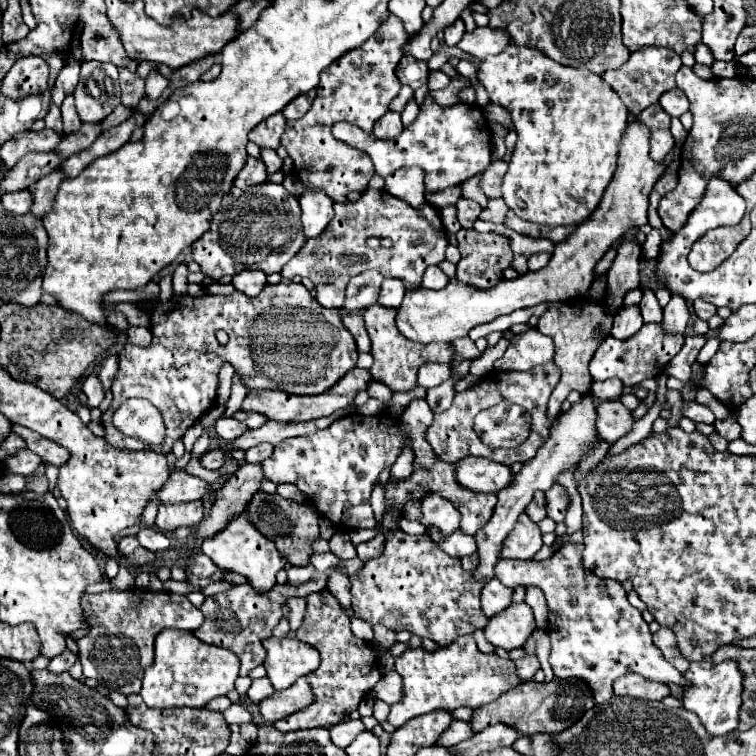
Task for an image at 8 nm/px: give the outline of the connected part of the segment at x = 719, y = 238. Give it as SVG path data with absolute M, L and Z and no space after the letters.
M748 215L742 219L742 223L734 227L720 227L714 231L708 231L690 251L688 263L696 271L712 271L716 269L734 249L740 245L750 233L750 219Z

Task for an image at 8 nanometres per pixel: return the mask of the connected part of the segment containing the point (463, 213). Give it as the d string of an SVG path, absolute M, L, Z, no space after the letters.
M462 201L462 205L460 205L460 219L458 219L460 225L464 229L472 229L472 223L476 221L478 213L480 213L480 207L474 201Z

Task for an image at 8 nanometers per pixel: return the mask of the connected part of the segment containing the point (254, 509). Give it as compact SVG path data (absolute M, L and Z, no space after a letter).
M256 493L246 505L246 517L264 537L276 543L276 549L292 567L306 567L310 563L312 543L318 539L318 515L310 507L288 499L276 499L274 495Z

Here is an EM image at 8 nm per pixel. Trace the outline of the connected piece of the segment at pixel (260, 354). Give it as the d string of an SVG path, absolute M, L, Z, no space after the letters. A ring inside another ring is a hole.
M278 283L278 285L266 285L260 295L256 297L244 297L238 291L230 295L204 295L204 297L172 297L168 303L154 301L148 309L150 315L150 327L152 327L152 343L148 347L136 347L126 345L122 353L118 355L118 371L114 375L112 383L112 407L102 415L102 425L106 429L106 441L114 447L120 445L120 449L140 451L144 449L144 441L136 441L130 437L122 437L120 431L112 425L112 415L120 407L122 401L130 397L142 397L148 399L164 417L166 425L166 439L164 445L150 445L152 451L168 455L172 451L174 441L182 439L186 429L196 423L208 409L214 405L216 397L216 385L218 385L218 371L224 365L224 361L230 361L238 373L242 373L248 389L280 389L296 395L318 395L328 391L340 377L344 377L352 367L356 367L358 351L356 343L352 341L352 335L342 325L340 313L336 309L324 309L318 305L318 301L310 295L310 291L302 283ZM292 297L306 297L306 305L298 307ZM224 329L228 333L228 343L218 345L216 331Z

